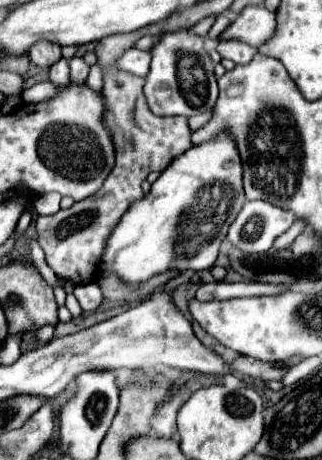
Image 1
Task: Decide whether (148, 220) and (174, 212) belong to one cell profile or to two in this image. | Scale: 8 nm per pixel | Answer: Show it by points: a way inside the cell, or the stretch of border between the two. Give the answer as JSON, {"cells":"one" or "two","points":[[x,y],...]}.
{"cells":"one","points":[[161,216]]}

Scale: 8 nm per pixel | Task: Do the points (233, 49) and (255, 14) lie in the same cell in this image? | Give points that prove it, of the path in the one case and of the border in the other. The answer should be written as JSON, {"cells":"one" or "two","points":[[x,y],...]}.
{"cells":"two","points":[[220,39],[241,40],[241,42],[250,44],[252,47],[258,49]]}

